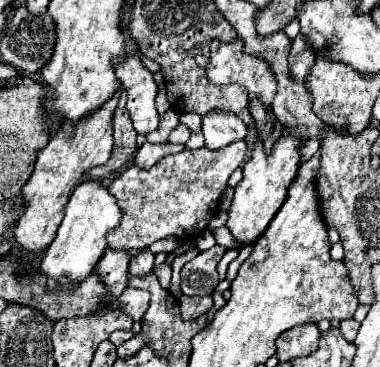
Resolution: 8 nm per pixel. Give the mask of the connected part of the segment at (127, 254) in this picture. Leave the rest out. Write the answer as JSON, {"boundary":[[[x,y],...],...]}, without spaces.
{"boundary":[[[106,249],[102,259],[98,261],[94,273],[100,275],[100,281],[104,283],[104,287],[108,287],[108,299],[116,299],[126,289],[128,261],[132,255],[134,251]]]}

